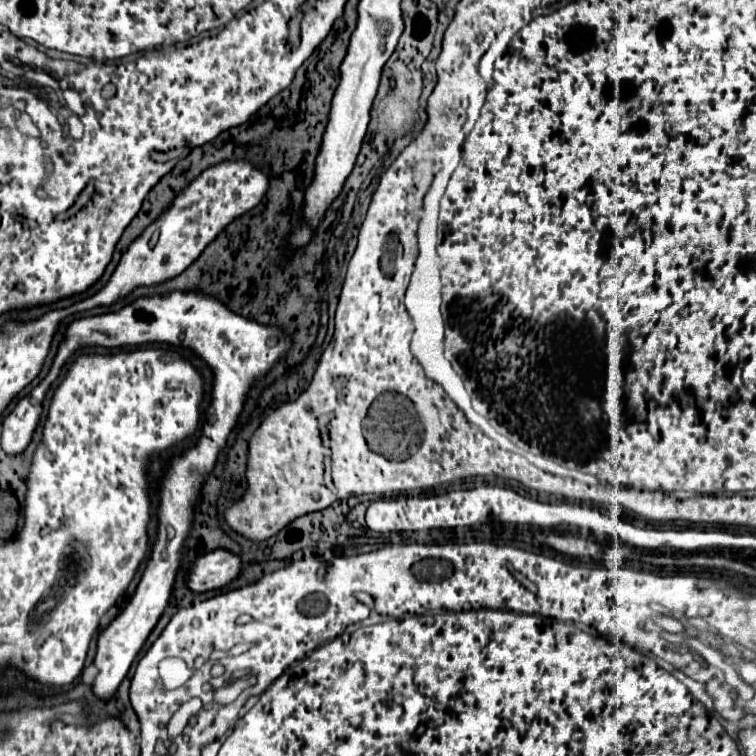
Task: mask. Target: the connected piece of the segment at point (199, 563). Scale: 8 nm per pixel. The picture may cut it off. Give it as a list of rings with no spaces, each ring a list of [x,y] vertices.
[[[217,549],[197,557],[191,567],[185,585],[193,593],[205,593],[221,589],[231,583],[241,571],[241,559],[225,549]]]

